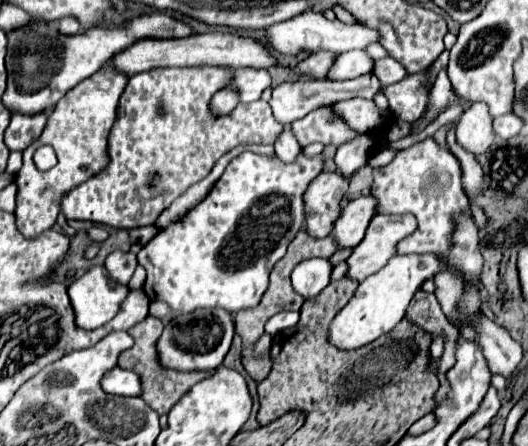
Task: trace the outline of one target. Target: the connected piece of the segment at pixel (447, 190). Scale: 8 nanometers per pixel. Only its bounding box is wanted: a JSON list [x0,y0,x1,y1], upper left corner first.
[370,136,472,320]

